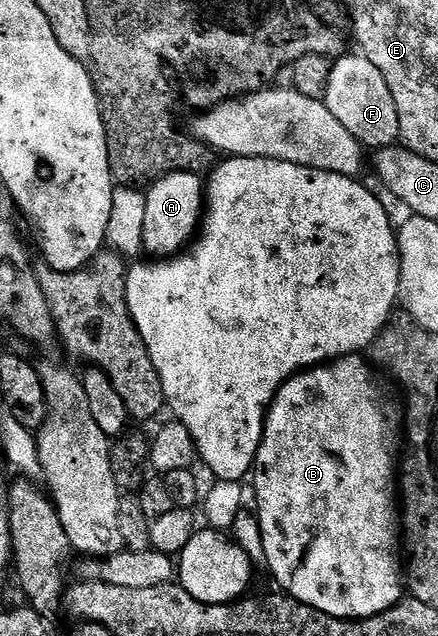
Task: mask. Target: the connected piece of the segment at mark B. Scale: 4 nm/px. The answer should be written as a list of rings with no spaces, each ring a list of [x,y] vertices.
[[[354,355],[352,357],[339,357],[335,361],[330,361],[323,365],[318,365],[311,369],[306,369],[297,374],[295,377],[289,378],[285,382],[285,386],[273,397],[273,404],[269,406],[269,412],[265,415],[265,430],[261,436],[261,446],[257,452],[257,460],[253,462],[253,472],[251,474],[251,484],[257,493],[257,503],[255,506],[255,516],[259,527],[263,531],[263,551],[265,552],[265,565],[267,569],[273,572],[273,577],[278,581],[280,588],[284,590],[288,596],[293,597],[297,601],[307,603],[311,607],[315,607],[319,611],[323,611],[332,617],[340,617],[342,619],[360,619],[363,617],[374,617],[383,611],[387,611],[392,605],[397,604],[403,597],[403,561],[397,558],[397,549],[399,553],[399,445],[397,449],[397,440],[403,437],[403,409],[395,398],[389,394],[387,386],[381,382],[382,374],[368,360],[364,361],[364,356]]]

